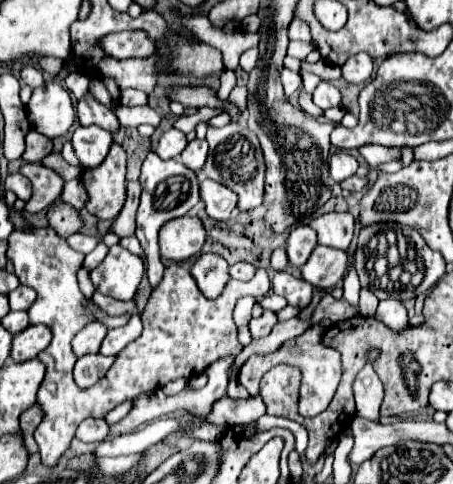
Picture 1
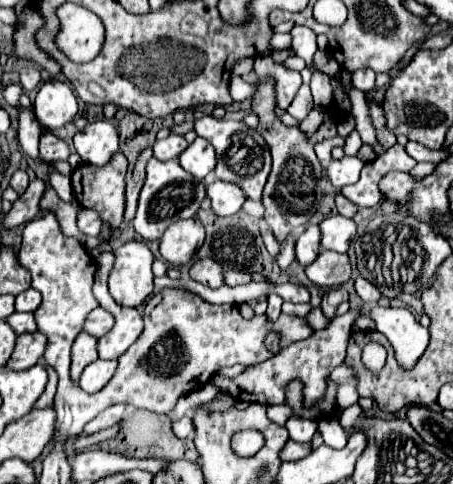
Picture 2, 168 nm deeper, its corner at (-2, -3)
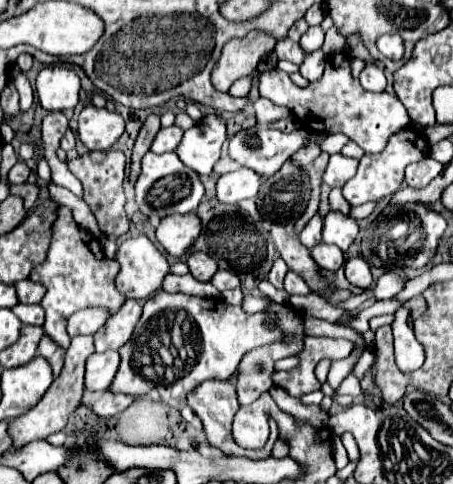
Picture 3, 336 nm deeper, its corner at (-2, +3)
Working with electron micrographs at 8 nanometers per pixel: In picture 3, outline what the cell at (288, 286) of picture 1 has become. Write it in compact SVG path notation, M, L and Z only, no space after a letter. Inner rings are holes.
M287 272L287 276L285 276L285 280L283 280L283 288L289 292L289 294L301 294L301 296L305 296L305 294L309 294L311 290L309 290L309 286L305 284L305 280L299 276L299 274L295 274L295 272Z

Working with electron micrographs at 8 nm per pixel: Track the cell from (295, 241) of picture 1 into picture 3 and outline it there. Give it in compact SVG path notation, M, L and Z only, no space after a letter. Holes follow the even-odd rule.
M315 214L307 224L305 228L299 232L299 238L301 238L301 244L307 246L309 250L313 246L317 246L321 242L321 230L323 230L323 218L319 214Z

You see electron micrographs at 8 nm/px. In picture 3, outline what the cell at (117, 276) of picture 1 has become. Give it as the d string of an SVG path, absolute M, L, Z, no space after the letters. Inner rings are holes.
M147 236L121 242L117 262L121 264L117 290L127 298L149 298L161 288L163 278L171 272L167 258Z

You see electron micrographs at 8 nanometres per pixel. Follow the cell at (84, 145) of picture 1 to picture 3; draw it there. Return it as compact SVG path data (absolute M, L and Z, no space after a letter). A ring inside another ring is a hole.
M87 104L79 114L79 140L89 150L109 150L125 130L125 120L119 112L95 108Z

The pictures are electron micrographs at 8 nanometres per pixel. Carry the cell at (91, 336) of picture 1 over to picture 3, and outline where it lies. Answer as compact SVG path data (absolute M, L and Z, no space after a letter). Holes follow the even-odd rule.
M75 336L71 338L71 344L65 354L65 366L61 374L53 380L51 388L45 392L45 396L39 400L37 406L33 406L23 416L15 418L9 426L9 436L13 438L15 448L21 448L33 440L45 440L49 434L55 434L65 428L69 416L75 412L75 408L81 404L83 392L85 392L85 360L95 352L93 348L93 336Z

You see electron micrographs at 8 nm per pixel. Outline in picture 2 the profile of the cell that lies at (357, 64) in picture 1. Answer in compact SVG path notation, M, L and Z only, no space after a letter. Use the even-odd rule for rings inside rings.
M359 68L359 70L355 70L353 72L353 84L359 90L363 90L363 92L371 90L373 84L375 84L375 72L371 68Z

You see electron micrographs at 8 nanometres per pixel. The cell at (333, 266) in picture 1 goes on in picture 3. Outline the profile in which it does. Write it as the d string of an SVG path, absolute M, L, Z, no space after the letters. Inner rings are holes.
M317 244L313 250L313 260L323 268L323 270L329 270L329 272L335 272L339 270L343 264L345 264L345 256L343 252L337 248L337 246L329 246L329 244Z

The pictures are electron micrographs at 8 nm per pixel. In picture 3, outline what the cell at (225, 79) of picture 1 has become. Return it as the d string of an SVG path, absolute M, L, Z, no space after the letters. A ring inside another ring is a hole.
M205 116L203 124L191 128L183 134L181 144L177 146L179 160L195 170L199 176L209 176L215 162L221 156L223 142L227 140L225 122L219 116Z

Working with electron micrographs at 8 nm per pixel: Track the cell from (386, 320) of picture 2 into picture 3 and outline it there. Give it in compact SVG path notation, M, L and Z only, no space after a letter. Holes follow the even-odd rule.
M399 308L395 312L393 336L395 336L395 362L401 372L413 372L423 364L423 346L417 342L413 328L407 324L410 311L407 308Z

